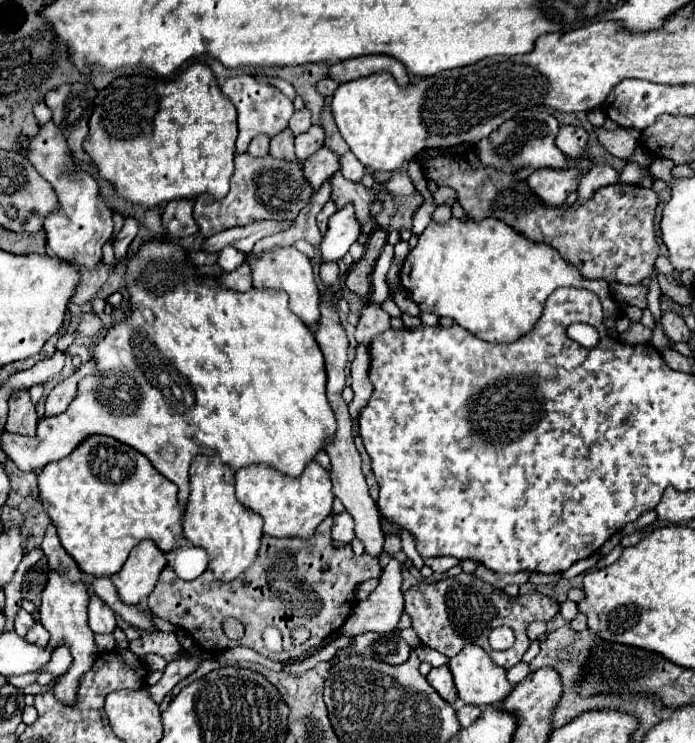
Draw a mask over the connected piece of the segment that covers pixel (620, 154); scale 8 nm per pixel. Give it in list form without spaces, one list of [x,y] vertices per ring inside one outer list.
[[[595,128],[599,144],[611,152],[617,158],[629,160],[633,150],[639,144],[639,132],[637,130],[627,130],[627,128],[617,128],[617,130],[605,130],[605,128]]]

